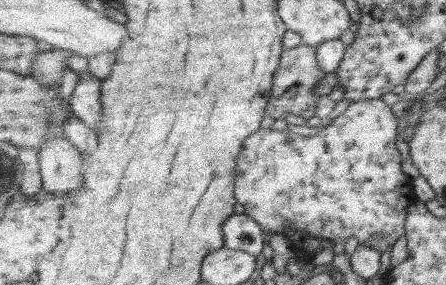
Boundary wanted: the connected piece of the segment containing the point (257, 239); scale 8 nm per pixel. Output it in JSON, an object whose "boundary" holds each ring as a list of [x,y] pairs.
{"boundary":[[[233,214],[224,223],[225,245],[231,249],[246,251],[255,257],[263,253],[266,231],[247,214]]]}

